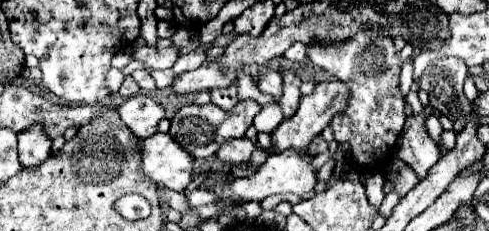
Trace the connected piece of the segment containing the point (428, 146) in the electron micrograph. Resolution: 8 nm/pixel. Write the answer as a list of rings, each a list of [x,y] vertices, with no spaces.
[[[423,109],[421,115],[411,115],[405,121],[405,129],[399,137],[395,157],[405,161],[415,173],[417,179],[425,179],[427,171],[439,161],[441,151],[437,143],[427,135],[425,119],[429,117],[429,109]]]

